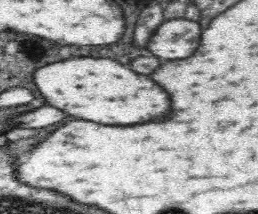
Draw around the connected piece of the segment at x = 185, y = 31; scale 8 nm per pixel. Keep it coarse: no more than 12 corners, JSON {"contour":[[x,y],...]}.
{"contour":[[167,20],[149,40],[165,60],[195,54],[201,26]]}

